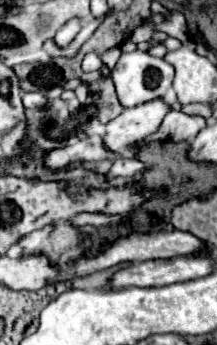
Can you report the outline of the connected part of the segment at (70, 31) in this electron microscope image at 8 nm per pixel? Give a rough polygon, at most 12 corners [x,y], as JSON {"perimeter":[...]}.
{"perimeter":[[80,18],[68,20],[54,36],[58,46],[70,44],[80,30]]}

